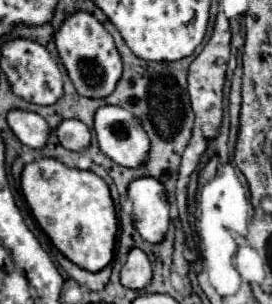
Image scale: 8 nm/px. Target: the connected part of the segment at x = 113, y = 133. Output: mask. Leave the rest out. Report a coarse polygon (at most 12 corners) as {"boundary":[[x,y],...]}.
{"boundary":[[118,105],[96,109],[100,151],[124,167],[148,157],[148,135]]}

